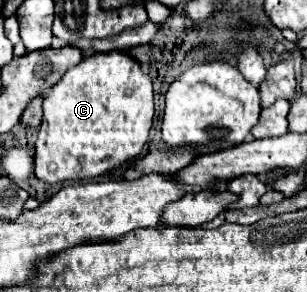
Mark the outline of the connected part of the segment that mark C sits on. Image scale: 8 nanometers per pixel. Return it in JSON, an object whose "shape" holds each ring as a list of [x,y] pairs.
{"shape":[[[122,51],[84,57],[82,63],[72,67],[44,97],[44,119],[36,139],[34,175],[54,185],[110,173],[142,153],[152,117],[152,81],[132,57]]]}

